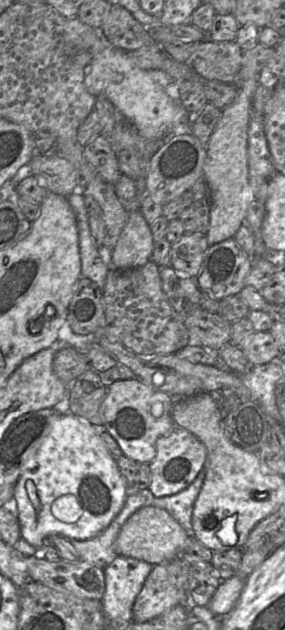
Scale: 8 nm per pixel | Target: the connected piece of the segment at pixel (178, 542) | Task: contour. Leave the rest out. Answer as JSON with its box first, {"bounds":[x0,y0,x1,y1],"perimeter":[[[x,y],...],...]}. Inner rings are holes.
{"bounds":[116,505,191,565],"perimeter":[[[148,505],[133,513],[116,539],[118,555],[146,561],[152,565],[170,562],[184,554],[191,535],[163,508]]]}

